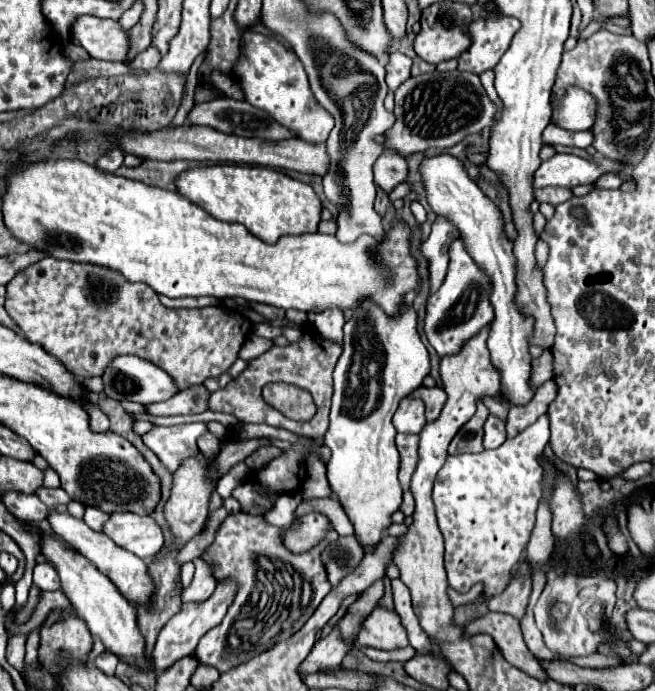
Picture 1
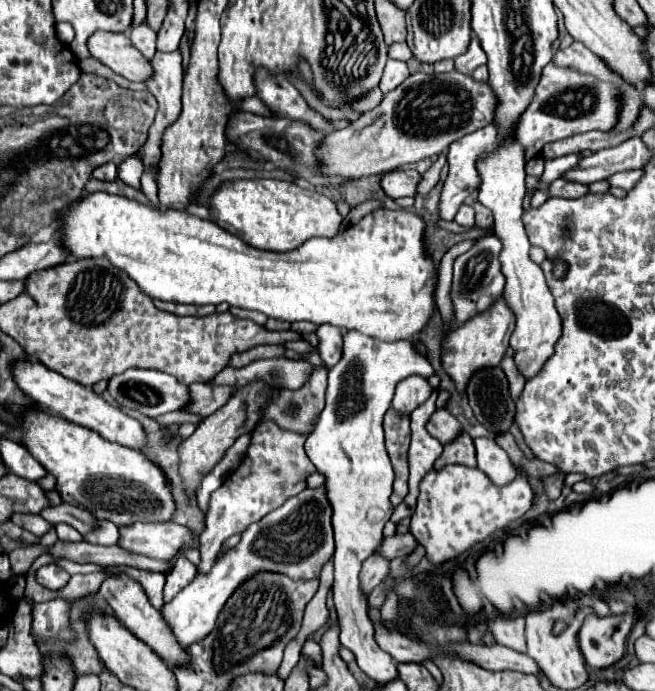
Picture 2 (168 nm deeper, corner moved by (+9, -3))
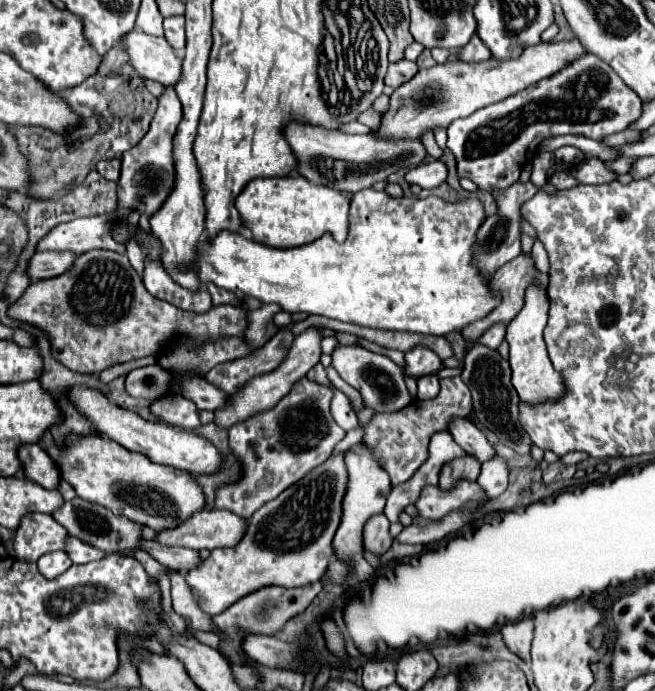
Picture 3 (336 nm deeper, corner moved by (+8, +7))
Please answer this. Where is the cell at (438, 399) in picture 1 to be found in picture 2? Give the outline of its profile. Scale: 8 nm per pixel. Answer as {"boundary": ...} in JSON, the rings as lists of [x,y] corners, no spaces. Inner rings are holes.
{"boundary":[[[435,409],[435,413],[429,417],[425,427],[429,435],[439,439],[441,443],[449,443],[461,431],[461,423],[447,409]]]}

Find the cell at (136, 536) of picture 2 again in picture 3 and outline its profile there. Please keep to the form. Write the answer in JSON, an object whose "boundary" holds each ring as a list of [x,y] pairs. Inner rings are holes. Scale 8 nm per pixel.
{"boundary":[[[210,509],[194,513],[186,523],[176,529],[158,533],[164,545],[180,545],[190,549],[216,549],[234,547],[244,537],[248,521],[226,509]]]}

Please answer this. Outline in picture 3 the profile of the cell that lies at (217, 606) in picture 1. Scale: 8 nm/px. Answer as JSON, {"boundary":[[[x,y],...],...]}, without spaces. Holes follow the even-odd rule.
{"boundary":[[[338,453],[304,475],[296,485],[290,485],[280,497],[264,503],[248,519],[248,533],[236,549],[214,549],[210,557],[200,563],[200,569],[192,569],[192,573],[186,575],[202,611],[214,617],[238,599],[270,585],[290,589],[316,583],[336,555],[332,541],[342,519],[346,483],[344,453]]]}

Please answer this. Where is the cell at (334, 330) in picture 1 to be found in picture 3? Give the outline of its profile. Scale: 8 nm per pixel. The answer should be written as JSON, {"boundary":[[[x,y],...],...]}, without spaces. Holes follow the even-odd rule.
{"boundary":[[[338,345],[336,351],[332,353],[332,367],[338,371],[338,375],[348,385],[352,385],[354,389],[360,391],[364,405],[370,407],[374,413],[402,411],[412,401],[410,391],[404,383],[402,369],[392,359],[388,359],[386,355],[366,351],[364,347],[358,347],[358,345]]]}

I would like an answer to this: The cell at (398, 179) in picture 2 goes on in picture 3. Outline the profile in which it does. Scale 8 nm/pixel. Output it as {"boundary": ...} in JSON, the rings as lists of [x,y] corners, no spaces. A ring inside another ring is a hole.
{"boundary":[[[432,161],[432,163],[422,163],[416,169],[406,173],[408,183],[416,183],[422,189],[434,189],[440,187],[448,177],[448,169],[444,161]]]}

